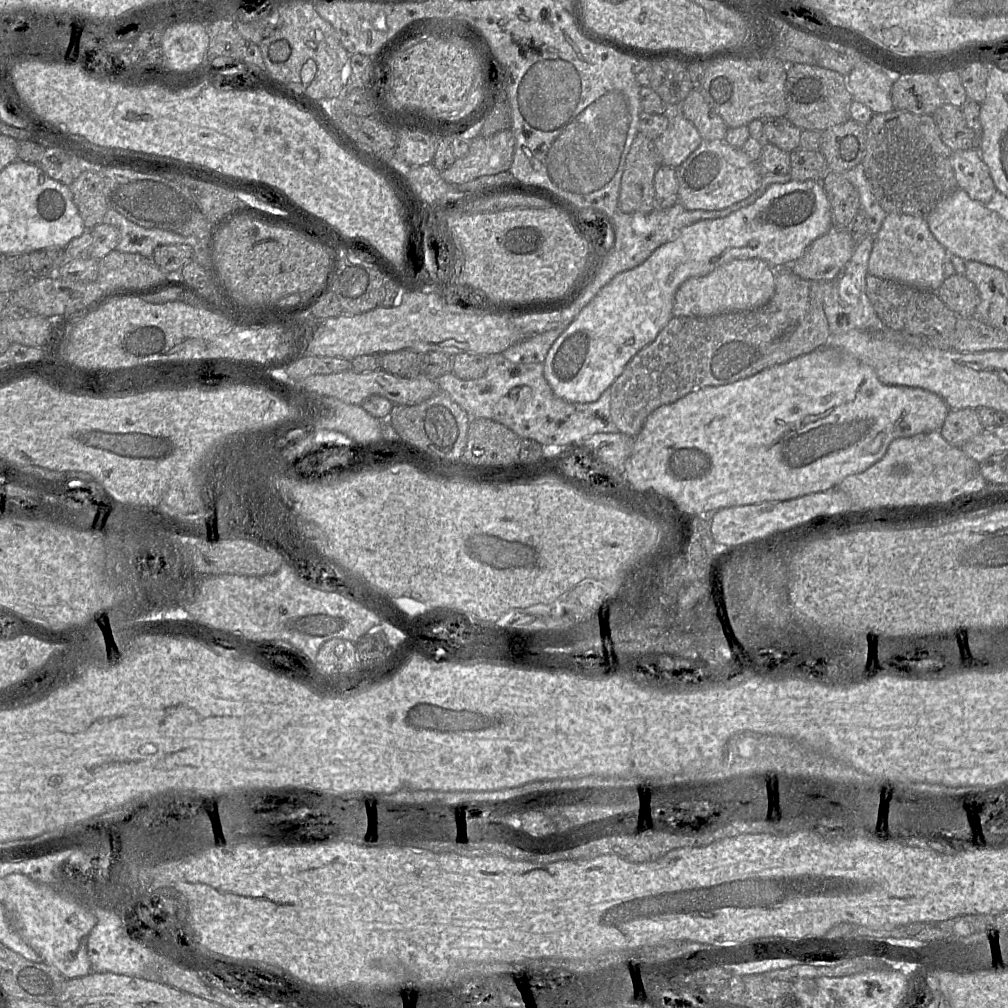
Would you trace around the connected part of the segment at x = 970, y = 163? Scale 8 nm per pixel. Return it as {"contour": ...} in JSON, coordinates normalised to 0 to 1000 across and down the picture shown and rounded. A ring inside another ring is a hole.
{"contour":[[[967,148],[948,149],[943,151],[942,160],[947,172],[950,187],[959,190],[961,195],[976,203],[984,197],[988,186],[979,164]]]}

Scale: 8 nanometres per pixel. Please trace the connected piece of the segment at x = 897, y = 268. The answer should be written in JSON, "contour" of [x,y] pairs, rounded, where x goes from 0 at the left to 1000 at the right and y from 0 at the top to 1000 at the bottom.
{"contour":[[[882,211],[874,227],[866,235],[860,270],[877,278],[911,287],[930,289],[937,279],[938,251],[938,247],[923,230],[919,215]]]}

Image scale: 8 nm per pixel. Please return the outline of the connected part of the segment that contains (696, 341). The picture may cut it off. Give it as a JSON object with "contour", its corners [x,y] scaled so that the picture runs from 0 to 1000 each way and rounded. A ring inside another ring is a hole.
{"contour":[[[782,265],[769,266],[769,290],[764,299],[753,307],[738,310],[717,311],[704,314],[667,314],[655,328],[651,336],[636,346],[620,363],[617,371],[607,380],[606,387],[606,414],[613,428],[630,434],[637,426],[641,415],[653,404],[665,401],[688,387],[703,383],[721,382],[738,375],[747,373],[758,366],[780,360],[786,356],[802,351],[820,340],[823,328],[816,307],[816,281],[808,278],[798,278],[783,269]]]}

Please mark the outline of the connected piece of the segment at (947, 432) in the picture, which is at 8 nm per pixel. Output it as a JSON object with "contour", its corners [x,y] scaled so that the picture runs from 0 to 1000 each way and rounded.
{"contour":[[[967,406],[942,407],[932,427],[942,440],[953,443],[975,428]]]}

